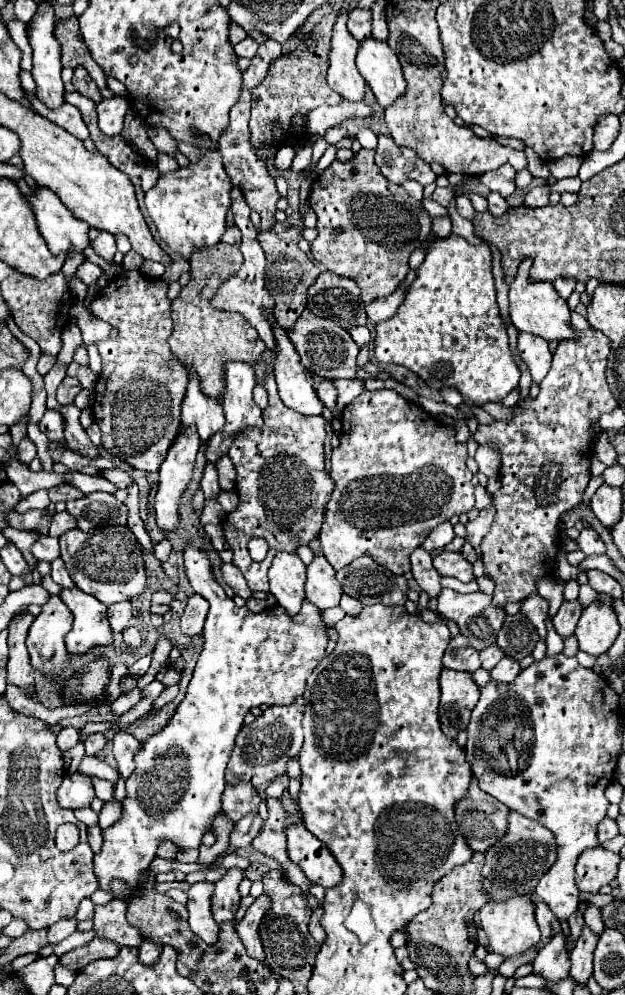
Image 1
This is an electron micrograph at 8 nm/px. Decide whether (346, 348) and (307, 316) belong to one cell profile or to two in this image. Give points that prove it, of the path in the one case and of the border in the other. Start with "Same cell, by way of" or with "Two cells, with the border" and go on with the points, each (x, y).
Same cell, by way of (336, 345)

